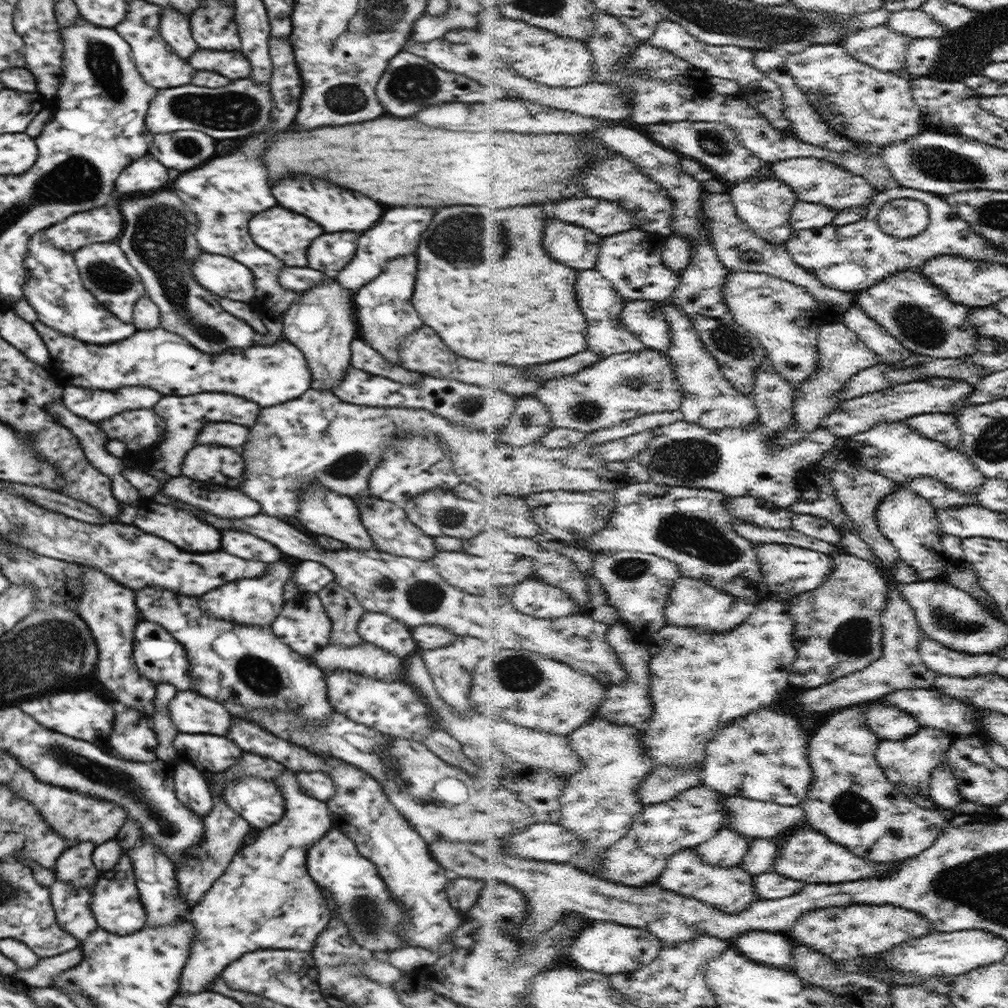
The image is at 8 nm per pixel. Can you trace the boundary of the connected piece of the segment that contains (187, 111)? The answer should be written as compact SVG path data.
M250 78L230 81L224 88L205 88L202 86L178 86L172 89L157 89L156 96L149 102L150 106L145 116L145 125L155 134L168 134L179 130L199 130L211 136L216 142L244 138L262 132L272 120L270 112L274 108L272 93L269 84L254 84Z

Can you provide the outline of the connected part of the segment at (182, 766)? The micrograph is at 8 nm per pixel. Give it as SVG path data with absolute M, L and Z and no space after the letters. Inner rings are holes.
M178 760L174 771L176 798L201 817L212 812L214 802L204 772Z

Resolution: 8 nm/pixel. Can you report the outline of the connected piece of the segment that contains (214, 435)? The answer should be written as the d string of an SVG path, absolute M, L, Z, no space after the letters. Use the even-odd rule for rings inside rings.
M206 422L204 430L198 434L198 444L218 444L218 446L242 446L248 440L248 428L230 422Z

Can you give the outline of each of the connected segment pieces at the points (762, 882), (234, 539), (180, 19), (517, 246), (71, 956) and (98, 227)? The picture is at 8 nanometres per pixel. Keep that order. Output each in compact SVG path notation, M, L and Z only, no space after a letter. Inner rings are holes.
M774 870L756 875L755 881L762 899L779 899L800 894L807 883L784 876Z
M224 530L222 532L222 550L246 558L246 560L260 560L260 562L278 562L282 558L282 552L272 546L266 540L260 540L248 532L242 530Z
M161 6L160 34L172 47L176 57L188 60L196 52L196 42L192 40L189 17L175 8Z
M448 206L434 214L432 226L422 234L422 242L416 250L418 258L418 274L416 274L416 288L412 296L412 304L418 310L422 322L438 332L442 342L456 354L464 358L474 360L488 360L488 362L506 362L512 366L532 366L532 364L544 364L554 362L562 358L576 356L584 350L588 350L588 320L586 314L578 302L576 286L579 281L579 270L576 267L570 268L566 263L558 262L552 258L546 250L545 236L547 233L546 220L548 214L542 206L514 206L514 208L488 208L488 206Z
M76 947L50 958L40 958L38 964L32 968L18 968L14 976L26 986L50 987L53 976L76 966L82 957L83 951Z
M102 206L90 212L80 212L64 222L42 229L43 239L54 248L73 253L80 247L100 243L116 242L122 234L122 214L118 208Z

